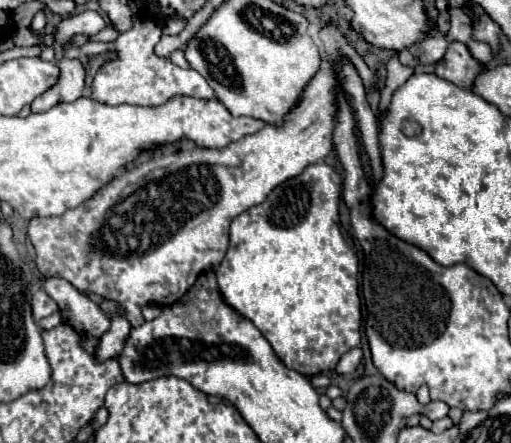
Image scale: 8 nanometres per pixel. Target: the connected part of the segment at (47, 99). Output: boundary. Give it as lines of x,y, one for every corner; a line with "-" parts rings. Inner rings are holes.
62,58
56,62
60,66
58,82
32,102
32,112
46,112
60,102
74,102
84,92
84,62

